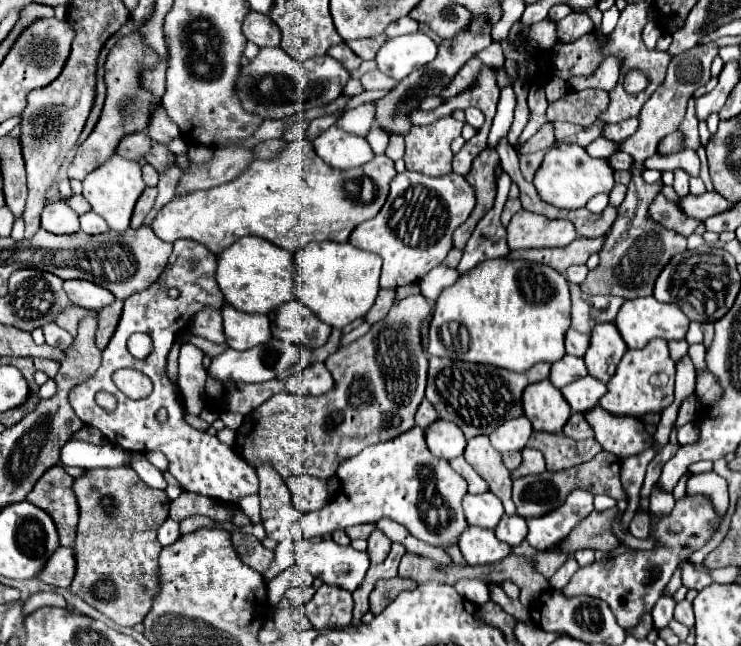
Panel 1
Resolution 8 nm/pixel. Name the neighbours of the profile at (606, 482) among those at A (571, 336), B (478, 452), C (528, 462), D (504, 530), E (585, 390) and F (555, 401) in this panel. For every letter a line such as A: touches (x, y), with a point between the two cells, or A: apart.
A: apart
B: touches (511, 497)
C: touches (528, 474)
D: touches (521, 516)
E: apart
F: apart

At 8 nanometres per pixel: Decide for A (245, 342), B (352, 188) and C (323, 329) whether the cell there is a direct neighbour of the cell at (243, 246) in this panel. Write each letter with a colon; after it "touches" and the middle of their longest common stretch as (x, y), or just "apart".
A: touches (246, 312)
B: touches (256, 236)
C: touches (281, 304)

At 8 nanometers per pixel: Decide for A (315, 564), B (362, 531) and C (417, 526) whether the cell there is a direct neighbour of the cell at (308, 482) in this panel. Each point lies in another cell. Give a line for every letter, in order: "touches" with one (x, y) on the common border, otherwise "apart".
A: apart
B: apart
C: touches (310, 511)

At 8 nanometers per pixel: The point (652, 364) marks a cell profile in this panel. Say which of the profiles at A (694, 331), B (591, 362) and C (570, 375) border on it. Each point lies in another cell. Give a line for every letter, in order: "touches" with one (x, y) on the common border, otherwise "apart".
A: apart
B: touches (616, 366)
C: apart

